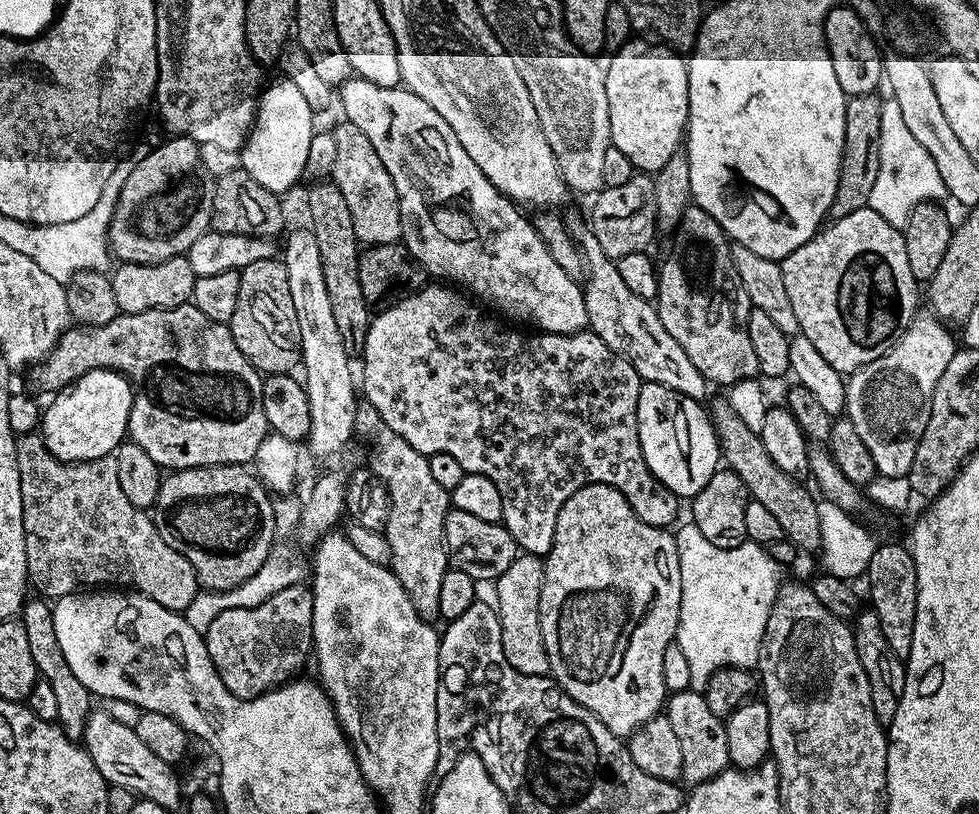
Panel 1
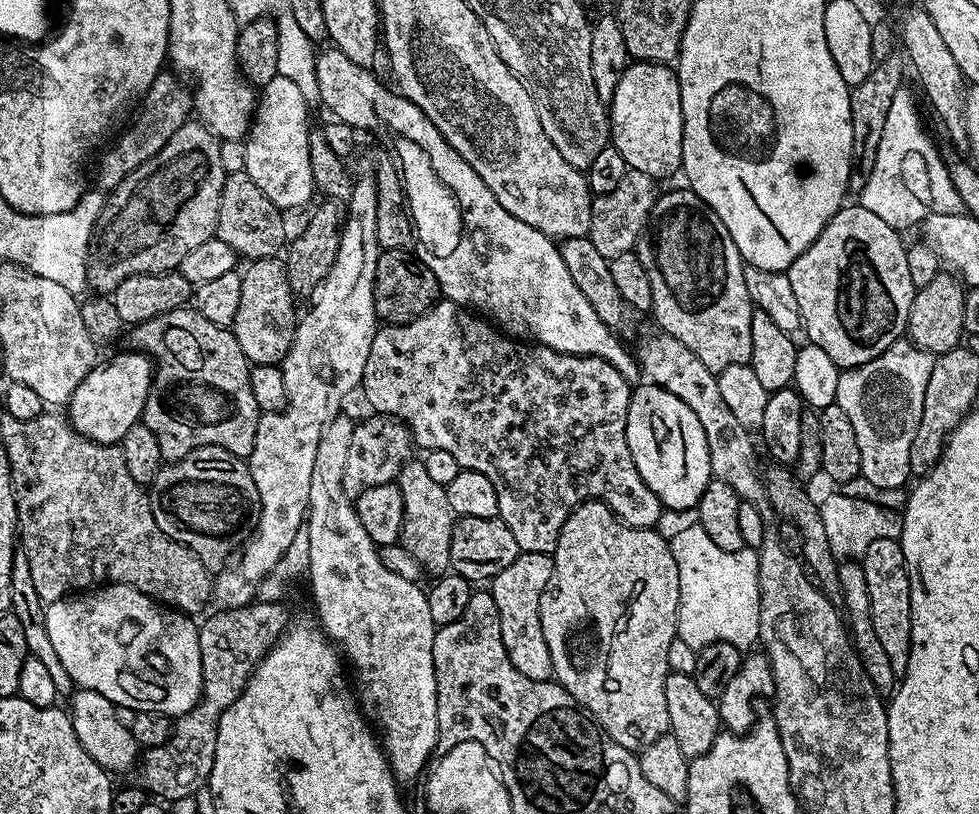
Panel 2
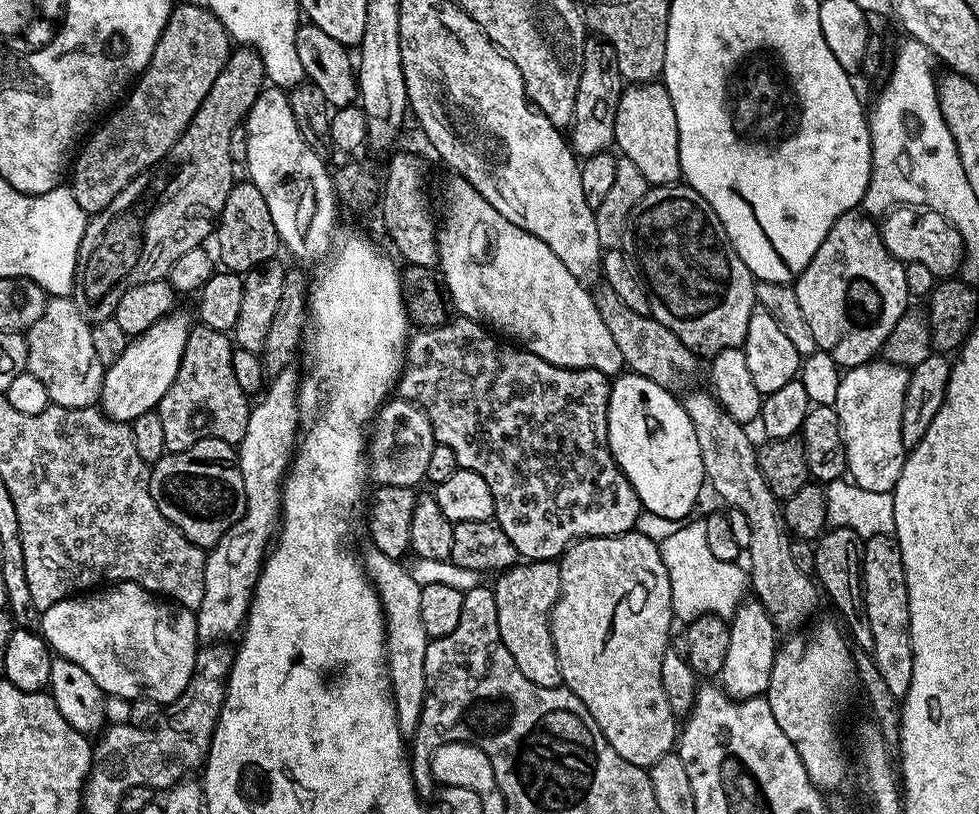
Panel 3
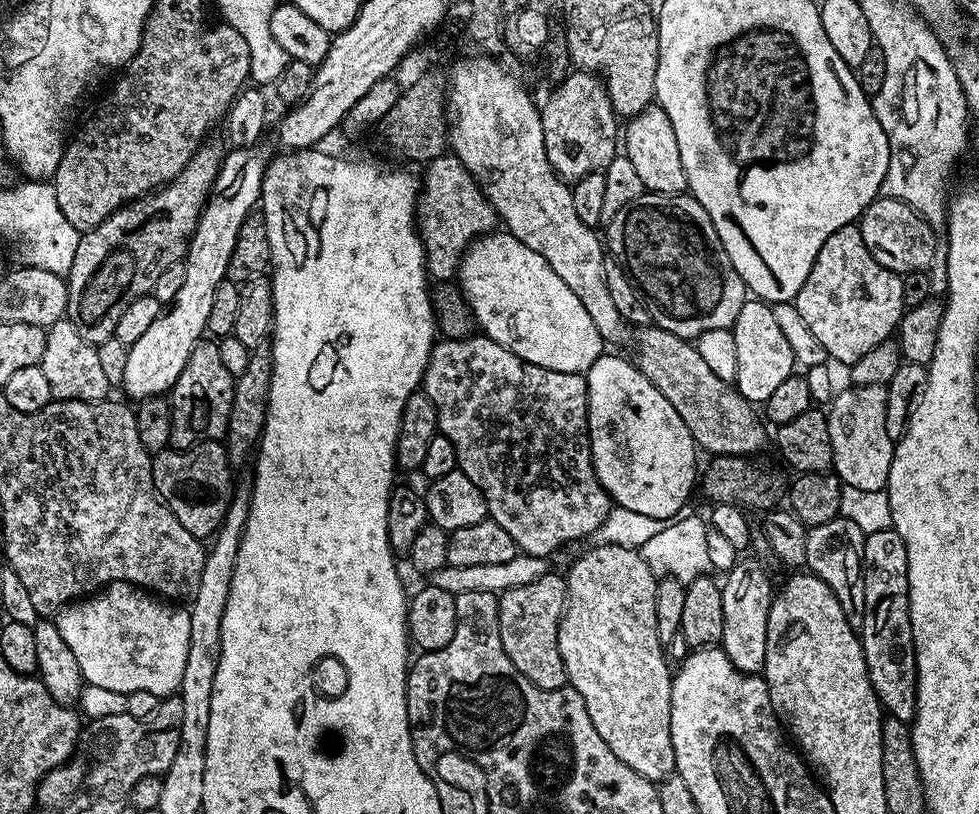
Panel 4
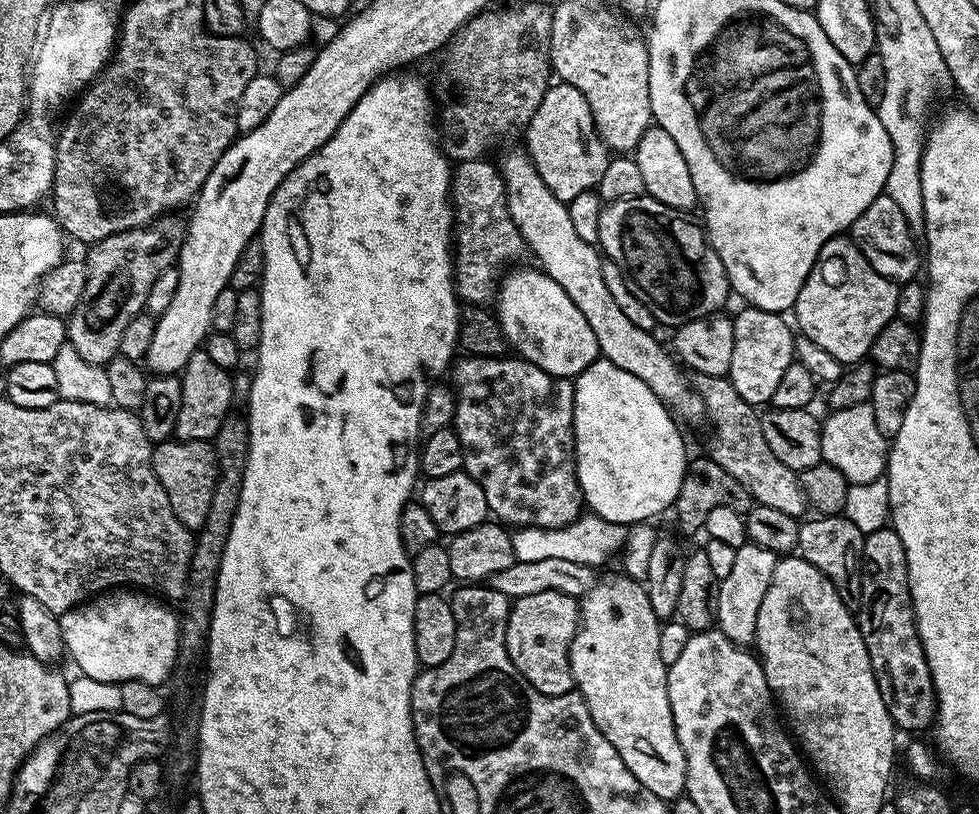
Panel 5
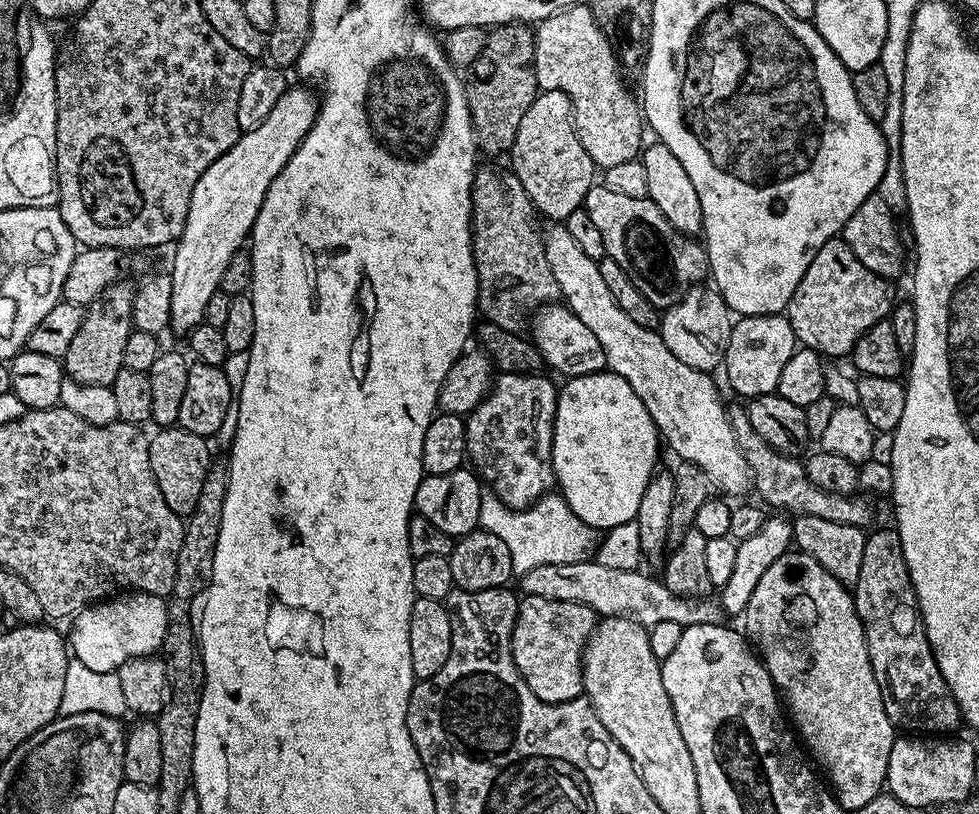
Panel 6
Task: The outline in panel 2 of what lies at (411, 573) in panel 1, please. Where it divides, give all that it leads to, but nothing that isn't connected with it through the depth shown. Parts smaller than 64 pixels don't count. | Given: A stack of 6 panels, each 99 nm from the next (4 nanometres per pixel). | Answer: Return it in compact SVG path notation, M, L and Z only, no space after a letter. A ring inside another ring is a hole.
M423 462L405 464L399 474L398 483L404 503L404 521L399 544L410 550L414 558L418 558L418 562L429 577L445 575L450 568L450 534L454 523L447 487L430 478L430 473L426 471Z

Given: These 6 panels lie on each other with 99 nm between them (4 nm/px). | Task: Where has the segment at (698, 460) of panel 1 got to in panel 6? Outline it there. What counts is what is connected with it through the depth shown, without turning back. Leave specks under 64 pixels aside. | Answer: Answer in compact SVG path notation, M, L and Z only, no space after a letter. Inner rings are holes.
M605 370L563 381L556 397L556 421L552 435L552 473L556 475L559 495L591 528L607 530L635 520L647 484L657 474L662 441L650 410L634 394L634 386L617 372Z

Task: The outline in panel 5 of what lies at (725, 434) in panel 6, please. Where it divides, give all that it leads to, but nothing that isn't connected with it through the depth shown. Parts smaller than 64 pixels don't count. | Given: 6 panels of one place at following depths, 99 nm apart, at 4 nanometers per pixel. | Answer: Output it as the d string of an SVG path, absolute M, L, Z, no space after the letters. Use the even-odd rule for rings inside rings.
M527 151L510 153L504 161L499 161L498 167L504 176L510 218L514 218L514 226L518 226L527 251L540 259L538 264L543 272L554 278L554 282L558 282L558 286L570 294L570 302L582 310L586 322L590 322L590 330L594 330L594 338L598 338L600 356L614 362L614 366L622 366L622 370L630 370L634 378L642 378L642 382L646 382L646 386L658 394L677 421L685 425L703 421L706 416L704 403L695 388L690 386L689 377L684 377L685 369L677 363L669 349L668 353L655 340L657 337L653 333L634 326L634 322L622 314L618 302L614 302L610 290L606 290L606 278L602 278L600 265L601 253L593 245L582 242L582 238L574 231L567 203L550 194L550 186L542 182Z

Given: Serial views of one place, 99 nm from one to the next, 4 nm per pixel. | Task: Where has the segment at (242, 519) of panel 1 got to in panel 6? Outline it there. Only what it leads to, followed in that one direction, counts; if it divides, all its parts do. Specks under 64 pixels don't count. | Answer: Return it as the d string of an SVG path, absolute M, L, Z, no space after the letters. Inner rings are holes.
M173 426L171 428L160 428L157 431L157 436L154 435L148 441L148 449L150 450L150 470L154 470L154 482L158 482L158 490L162 490L162 498L166 498L166 506L170 506L170 510L174 510L174 514L181 518L187 518L190 513L194 510L194 506L198 503L198 494L202 494L202 482L206 482L208 477L208 470L210 465L213 463L213 453L208 450L208 442L205 437L199 436L198 434L190 434L190 430L179 426Z

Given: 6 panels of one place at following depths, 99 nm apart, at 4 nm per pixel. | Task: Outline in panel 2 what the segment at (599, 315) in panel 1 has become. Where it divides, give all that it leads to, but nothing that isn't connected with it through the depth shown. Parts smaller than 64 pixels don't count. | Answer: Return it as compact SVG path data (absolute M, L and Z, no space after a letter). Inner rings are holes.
M659 330L653 331L653 336L644 336L640 345L634 348L634 355L640 365L641 373L651 383L657 384L659 388L665 388L674 398L682 398L690 410L702 422L702 432L706 434L706 446L710 450L710 466L715 479L726 482L745 504L753 504L758 510L760 517L766 522L773 519L771 502L768 501L765 488L765 477L761 469L756 469L756 444L752 441L753 433L748 431L738 418L734 418L730 407L722 399L722 390L718 390L716 381L717 373L714 373L678 338L668 336Z

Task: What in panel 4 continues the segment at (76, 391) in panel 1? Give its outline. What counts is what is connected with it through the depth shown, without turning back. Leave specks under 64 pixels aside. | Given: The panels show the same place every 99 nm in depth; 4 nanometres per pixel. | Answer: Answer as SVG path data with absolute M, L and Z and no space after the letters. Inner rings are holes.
M256 146L232 148L225 155L224 164L204 204L198 226L188 241L188 255L182 261L186 270L182 290L178 290L171 304L161 311L158 318L154 318L146 334L142 334L142 338L138 338L138 342L129 347L122 391L134 398L133 401L139 402L146 397L169 393L182 372L182 366L186 366L186 358L190 358L194 346L205 335L210 309L214 306L214 294L227 277L234 242L238 240L238 230L242 230L242 222L253 215L255 208L252 207L260 204L264 171L270 163L269 157L264 157L260 150Z

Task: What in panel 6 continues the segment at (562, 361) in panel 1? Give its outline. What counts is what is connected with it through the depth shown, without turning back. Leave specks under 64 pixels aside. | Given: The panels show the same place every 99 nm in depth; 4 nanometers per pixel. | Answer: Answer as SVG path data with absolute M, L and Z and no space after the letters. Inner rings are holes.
M500 372L493 379L488 395L466 416L466 446L471 467L490 489L491 495L497 496L506 506L517 510L530 508L541 496L553 491L556 475L552 473L552 435L557 395L557 385L552 385L544 374L527 376Z

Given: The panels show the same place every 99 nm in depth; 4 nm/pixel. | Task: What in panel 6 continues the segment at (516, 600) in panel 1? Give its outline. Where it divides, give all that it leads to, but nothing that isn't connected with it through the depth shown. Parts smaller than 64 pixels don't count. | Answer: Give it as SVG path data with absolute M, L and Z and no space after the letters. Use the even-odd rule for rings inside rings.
M524 596L512 631L512 657L518 674L542 702L557 704L578 699L584 690L584 647L598 623L598 613L582 602L558 602Z

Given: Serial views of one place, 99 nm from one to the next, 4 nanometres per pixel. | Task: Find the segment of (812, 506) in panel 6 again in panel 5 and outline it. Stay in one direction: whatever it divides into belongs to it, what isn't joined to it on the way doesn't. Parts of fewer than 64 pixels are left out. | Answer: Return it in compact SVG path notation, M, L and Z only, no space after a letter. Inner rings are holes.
M697 372L691 377L690 384L704 403L707 423L712 423L712 441L707 452L711 460L718 462L730 478L738 478L756 504L782 510L795 518L803 517L803 512L809 511L810 505L800 485L800 477L790 470L790 466L782 466L782 462L774 458L770 446L766 446L760 412L753 404L746 402L738 390L734 390L727 376L707 376Z

